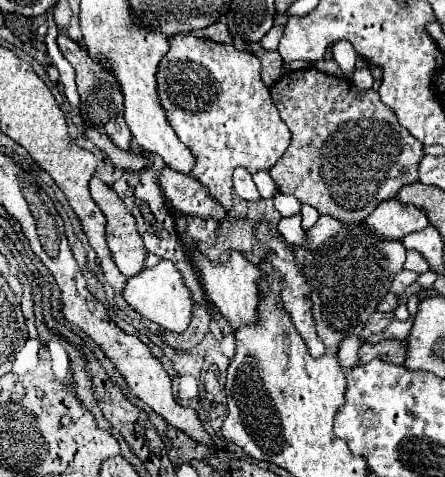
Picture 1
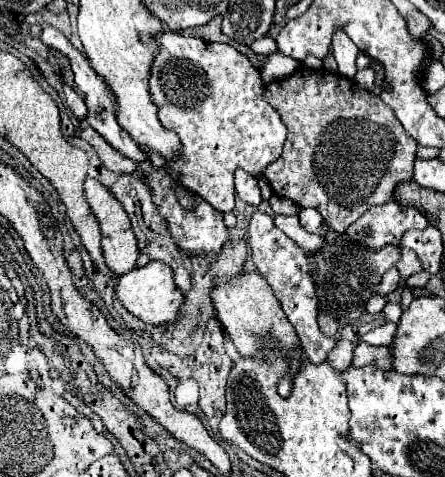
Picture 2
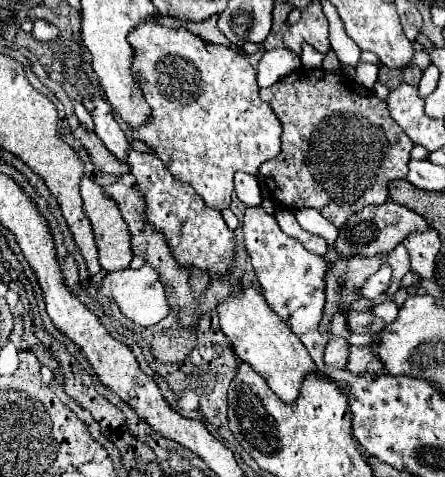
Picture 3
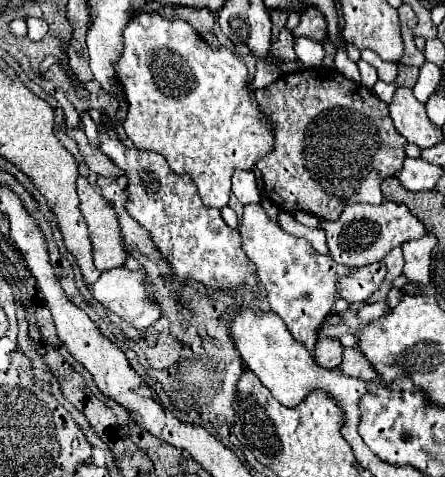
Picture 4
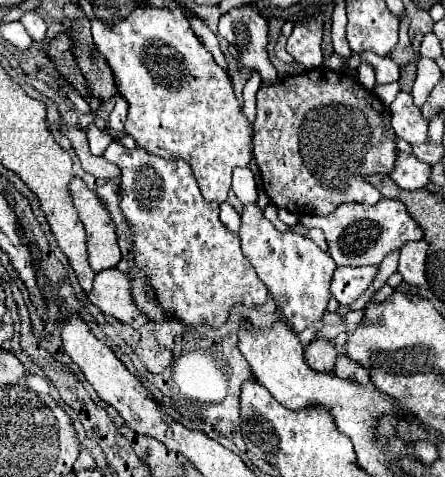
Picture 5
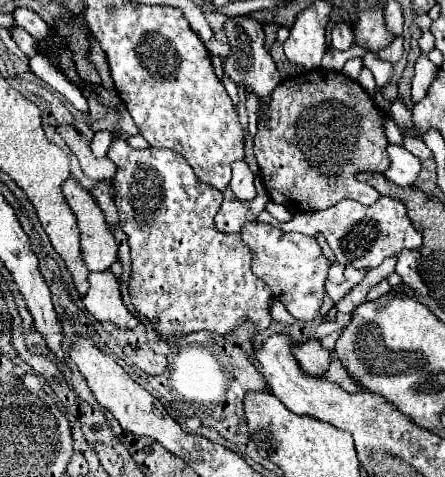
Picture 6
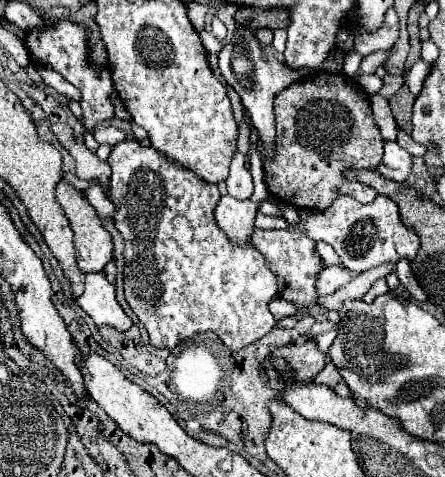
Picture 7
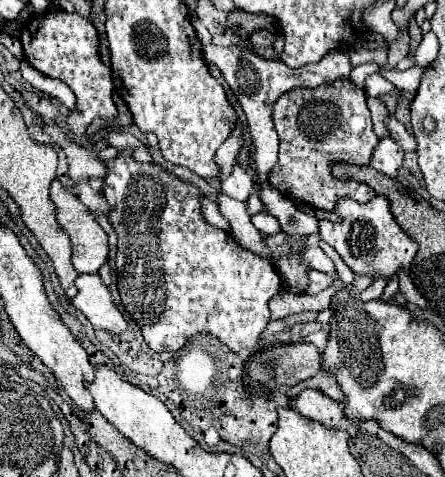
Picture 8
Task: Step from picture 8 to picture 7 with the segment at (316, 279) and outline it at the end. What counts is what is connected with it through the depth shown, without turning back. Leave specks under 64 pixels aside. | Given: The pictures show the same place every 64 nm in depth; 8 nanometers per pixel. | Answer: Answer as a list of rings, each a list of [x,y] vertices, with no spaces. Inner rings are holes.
[[[330,266],[324,268],[324,272],[320,272],[320,280],[318,280],[318,292],[320,296],[328,296],[334,294],[338,288],[342,288],[344,284],[352,282],[356,278],[356,272],[350,272],[344,266]]]

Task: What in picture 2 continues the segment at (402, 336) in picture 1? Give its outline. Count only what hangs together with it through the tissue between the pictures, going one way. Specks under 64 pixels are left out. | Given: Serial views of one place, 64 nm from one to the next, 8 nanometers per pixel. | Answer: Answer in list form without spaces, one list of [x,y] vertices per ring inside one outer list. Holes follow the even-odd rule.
[[[386,322],[384,326],[374,328],[372,332],[360,336],[358,340],[360,342],[366,342],[366,344],[372,344],[372,346],[390,346],[390,342],[396,336],[396,330],[398,330],[398,324],[396,322]]]

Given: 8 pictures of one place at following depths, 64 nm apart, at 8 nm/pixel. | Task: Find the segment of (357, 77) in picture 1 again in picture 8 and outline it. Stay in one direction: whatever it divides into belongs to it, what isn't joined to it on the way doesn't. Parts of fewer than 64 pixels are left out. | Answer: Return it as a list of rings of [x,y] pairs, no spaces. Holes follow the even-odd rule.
[[[370,74],[366,78],[366,84],[364,84],[364,90],[368,96],[382,96],[382,94],[388,94],[394,90],[392,82],[388,82],[386,78],[382,78],[380,74]]]

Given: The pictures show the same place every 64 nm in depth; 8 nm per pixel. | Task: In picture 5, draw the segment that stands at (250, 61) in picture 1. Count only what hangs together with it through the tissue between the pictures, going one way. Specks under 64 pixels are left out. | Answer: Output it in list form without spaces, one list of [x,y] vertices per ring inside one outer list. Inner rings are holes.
[[[138,8],[134,10],[128,18],[120,20],[118,24],[114,24],[114,28],[106,28],[104,22],[92,18],[92,36],[94,36],[94,42],[98,46],[98,50],[104,54],[106,62],[110,64],[112,72],[114,72],[114,80],[116,80],[116,86],[118,86],[118,92],[122,96],[126,96],[130,108],[128,108],[128,120],[126,120],[126,134],[132,136],[138,144],[138,148],[150,152],[150,154],[156,154],[156,156],[162,156],[166,160],[184,160],[186,164],[190,164],[194,176],[196,176],[196,182],[200,186],[200,192],[204,196],[204,200],[212,200],[216,204],[224,204],[226,198],[228,198],[228,190],[230,190],[230,176],[232,176],[232,170],[236,166],[248,166],[252,156],[254,156],[254,128],[252,124],[248,122],[246,114],[242,112],[242,106],[234,94],[234,84],[232,84],[232,78],[228,76],[228,72],[218,66],[212,58],[212,54],[204,48],[204,44],[196,38],[196,34],[192,32],[190,28],[190,22],[188,18],[180,12],[180,10],[152,10],[152,8]]]

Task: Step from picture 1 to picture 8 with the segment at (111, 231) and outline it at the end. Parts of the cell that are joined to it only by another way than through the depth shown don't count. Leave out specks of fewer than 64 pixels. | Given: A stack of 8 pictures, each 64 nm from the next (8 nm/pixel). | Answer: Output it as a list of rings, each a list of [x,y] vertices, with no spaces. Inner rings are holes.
[[[60,180],[52,182],[50,188],[50,196],[52,202],[56,204],[56,214],[58,214],[58,222],[60,226],[70,234],[72,240],[72,264],[80,274],[96,274],[100,270],[100,266],[108,260],[108,234],[100,228],[100,224],[96,222],[96,218],[92,216],[92,212],[78,200],[78,196],[70,190],[66,190]]]

